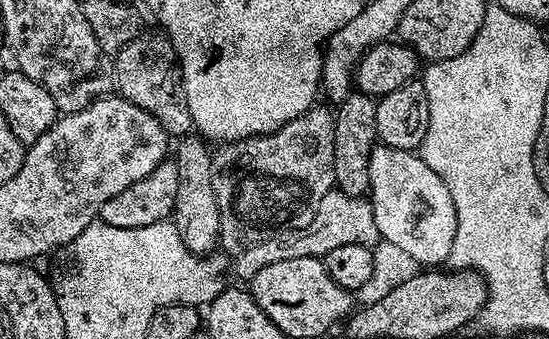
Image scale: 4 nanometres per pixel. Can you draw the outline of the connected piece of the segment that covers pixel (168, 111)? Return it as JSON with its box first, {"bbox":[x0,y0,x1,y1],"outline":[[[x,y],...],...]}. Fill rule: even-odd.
{"bbox":[114,34,193,138],"outline":[[[140,34],[129,46],[114,53],[115,86],[118,95],[141,106],[167,131],[168,137],[182,138],[192,131],[193,125],[189,114],[189,102],[185,98],[183,75],[179,69],[179,59],[166,35],[147,36]]]}

